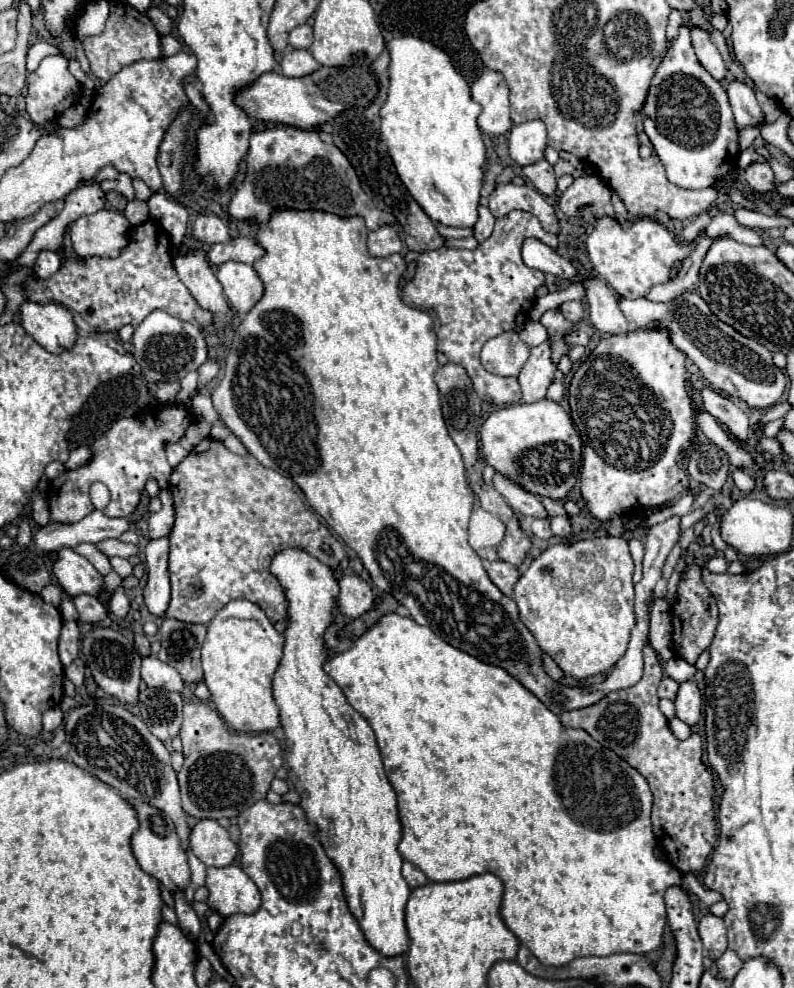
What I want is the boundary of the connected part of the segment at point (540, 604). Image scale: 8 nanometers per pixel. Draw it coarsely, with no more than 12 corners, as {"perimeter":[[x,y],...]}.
{"perimeter":[[623,538],[547,546],[515,584],[521,620],[567,676],[625,654]]}

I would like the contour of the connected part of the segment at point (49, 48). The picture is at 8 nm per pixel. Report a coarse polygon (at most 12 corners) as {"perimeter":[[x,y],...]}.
{"perimeter":[[43,38],[27,52],[27,72],[37,70],[45,56],[63,54]]}

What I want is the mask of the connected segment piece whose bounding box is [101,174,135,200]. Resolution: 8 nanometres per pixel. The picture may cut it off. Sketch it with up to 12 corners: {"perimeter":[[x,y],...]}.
{"perimeter":[[127,174],[101,182],[105,192],[119,192],[135,200],[135,190]]}

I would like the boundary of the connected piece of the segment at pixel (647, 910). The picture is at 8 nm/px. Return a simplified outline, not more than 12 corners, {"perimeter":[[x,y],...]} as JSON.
{"perimeter":[[385,614],[323,668],[397,850],[545,966],[649,954],[647,780]]}

